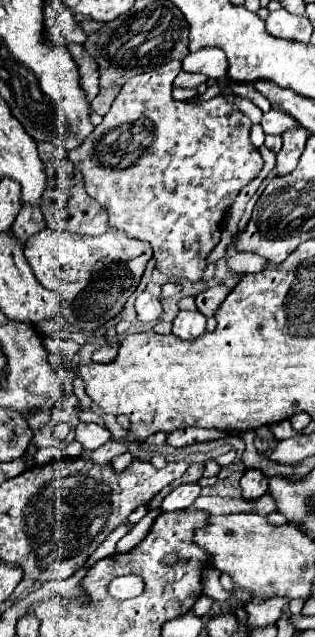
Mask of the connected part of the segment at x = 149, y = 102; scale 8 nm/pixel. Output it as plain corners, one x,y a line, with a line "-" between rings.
169,61
131,77
131,81
121,87
103,123
67,157
83,173
85,191
107,211
111,227
125,231
127,237
151,243
153,259
163,275
195,283
201,281
201,273
207,267
207,255
220,242
227,211
239,191
259,175
263,157
251,145
251,121
235,105
227,103
223,95
205,103
175,101
171,97
173,79
179,69
179,61

